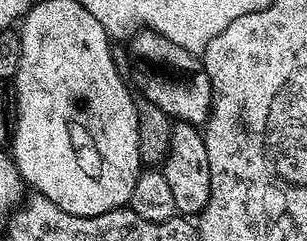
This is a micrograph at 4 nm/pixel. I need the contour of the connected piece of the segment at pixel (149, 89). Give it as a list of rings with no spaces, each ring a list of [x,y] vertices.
[[[150,36],[149,45],[137,49],[137,70],[132,84],[142,89],[144,100],[155,103],[174,122],[186,121],[189,125],[204,126],[213,106],[211,79],[205,70],[205,62],[198,54],[187,51],[166,37]]]

